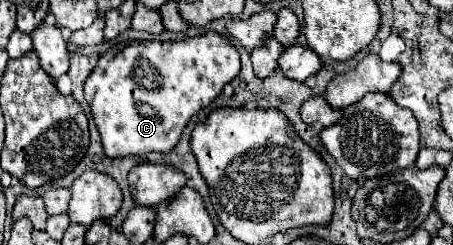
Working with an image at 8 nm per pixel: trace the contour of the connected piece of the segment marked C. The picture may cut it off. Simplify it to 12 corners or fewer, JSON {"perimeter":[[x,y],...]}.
{"perimeter":[[206,32],[100,56],[84,96],[108,158],[170,152],[238,76]]}

